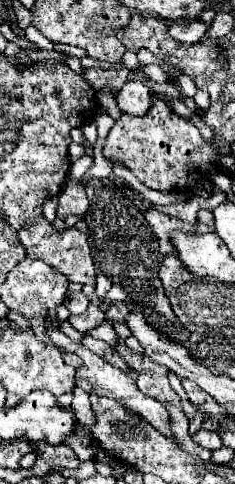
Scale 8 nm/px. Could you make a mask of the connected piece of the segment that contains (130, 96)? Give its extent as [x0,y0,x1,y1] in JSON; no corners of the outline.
[117,81,151,117]

